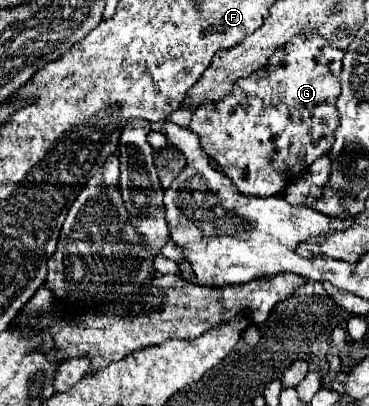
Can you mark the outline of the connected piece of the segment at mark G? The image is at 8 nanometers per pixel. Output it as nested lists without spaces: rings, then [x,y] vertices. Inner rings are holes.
[[[306,33],[306,37],[294,37],[294,41],[290,45],[286,45],[286,49],[278,49],[278,53],[274,53],[274,57],[270,57],[270,61],[268,61],[268,65],[264,69],[260,69],[258,73],[252,73],[246,79],[238,79],[238,83],[234,85],[234,91],[230,95],[226,95],[222,101],[218,101],[218,103],[204,103],[204,105],[200,105],[194,111],[190,129],[200,137],[200,145],[206,151],[206,155],[220,165],[220,169],[222,169],[222,173],[226,177],[234,179],[234,185],[240,189],[240,193],[254,195],[254,197],[272,197],[272,195],[278,195],[278,193],[284,191],[284,187],[292,179],[296,179],[316,159],[320,159],[322,155],[326,155],[330,151],[330,141],[334,141],[334,129],[338,127],[338,111],[334,109],[334,105],[336,105],[336,99],[338,99],[338,93],[340,93],[340,81],[338,81],[338,77],[340,77],[340,69],[342,69],[342,57],[344,57],[344,51],[328,47],[322,41],[322,37],[318,37],[318,33]]]

